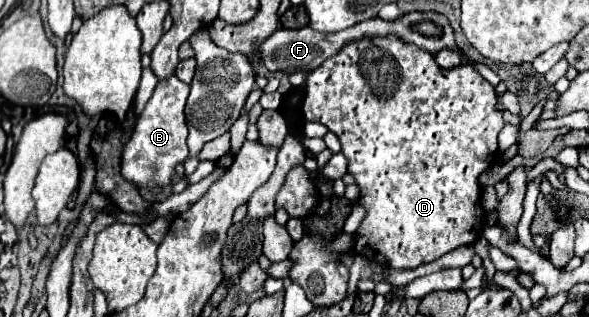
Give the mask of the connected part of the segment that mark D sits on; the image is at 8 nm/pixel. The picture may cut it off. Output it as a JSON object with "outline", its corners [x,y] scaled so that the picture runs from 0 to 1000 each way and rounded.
{"outline":[[[671,110],[620,117],[610,129],[593,129],[579,155],[579,167],[552,186],[535,224],[528,224],[521,237],[521,249],[508,287],[514,300],[514,312],[511,312],[514,369],[521,382],[548,388],[562,420],[569,420],[576,432],[579,476],[593,502],[593,546],[603,558],[603,571],[610,584],[613,609],[610,609],[606,640],[623,659],[623,678],[603,735],[603,792],[610,804],[623,811],[626,823],[657,836],[657,842],[701,849],[715,830],[732,830],[783,773],[803,773],[820,741],[823,672],[817,653],[817,584],[813,584],[810,558],[837,514],[837,489],[844,483],[844,426],[857,388],[854,388],[851,350],[844,350],[844,338],[840,338],[844,331],[840,281],[810,230],[803,199],[783,199],[769,218],[749,218],[749,211],[742,211],[739,186],[728,161],[722,161],[715,148],[708,155],[708,148],[674,123]]]}

